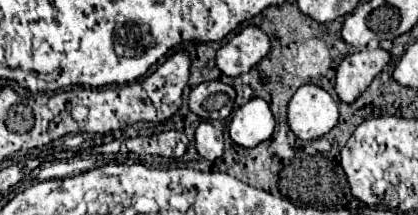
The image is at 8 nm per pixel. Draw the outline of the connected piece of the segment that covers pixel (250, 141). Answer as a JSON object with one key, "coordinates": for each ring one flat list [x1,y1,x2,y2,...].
{"coordinates":[[253,98,243,104,231,120,231,140,243,148,255,148,257,144,271,138,275,130,275,118,269,104,261,98]]}

